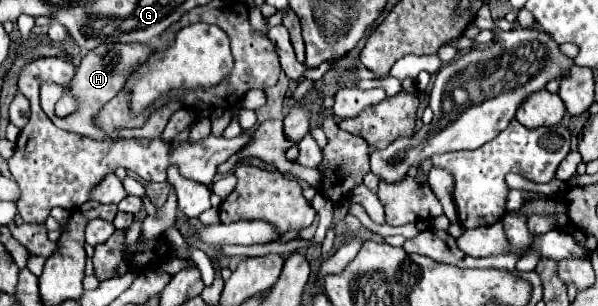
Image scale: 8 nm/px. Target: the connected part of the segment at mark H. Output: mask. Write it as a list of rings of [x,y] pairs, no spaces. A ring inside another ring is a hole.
[[[100,44],[100,48],[94,48],[92,52],[88,52],[82,58],[80,68],[78,68],[78,72],[72,78],[68,88],[64,88],[60,84],[54,84],[54,82],[44,82],[42,84],[40,100],[42,100],[44,112],[62,130],[78,132],[82,136],[88,136],[88,138],[100,140],[100,142],[112,142],[110,136],[101,130],[96,130],[94,116],[114,94],[120,92],[120,84],[124,84],[124,76],[128,76],[128,72],[132,72],[132,68],[136,68],[136,64],[140,64],[140,60],[144,60],[144,56],[148,56],[148,52],[152,52],[152,50],[146,44]],[[64,90],[68,90],[76,98],[76,112],[64,116],[64,118],[58,118],[56,112],[54,112],[54,106],[64,96]]]

